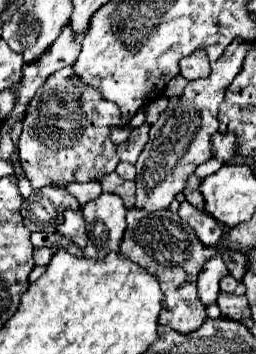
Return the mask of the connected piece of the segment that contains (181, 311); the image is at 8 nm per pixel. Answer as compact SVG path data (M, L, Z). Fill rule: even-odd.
M130 208L126 214L126 224L128 226L120 242L120 252L130 256L130 260L136 260L136 264L140 264L154 276L158 276L164 292L164 304L158 322L178 332L192 332L200 328L200 324L206 320L206 312L196 296L196 278L204 262L216 254L216 246L202 244L196 232L192 232L192 228L168 208L160 212Z

